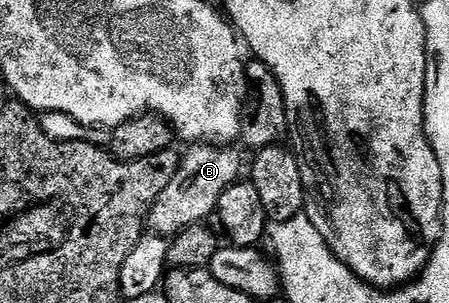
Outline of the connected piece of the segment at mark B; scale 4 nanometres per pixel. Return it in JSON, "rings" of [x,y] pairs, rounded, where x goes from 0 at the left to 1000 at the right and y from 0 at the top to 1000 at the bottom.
{"rings":[[[428,479],[423,505],[403,538],[403,551],[385,561],[379,611],[361,624],[361,637],[350,647],[334,703],[330,706],[327,759],[343,776],[363,782],[390,782],[401,762],[416,756],[419,746],[452,739],[472,710],[483,706],[483,683],[490,653],[514,614],[521,614],[537,587],[535,578],[535,512],[508,479]]]}

